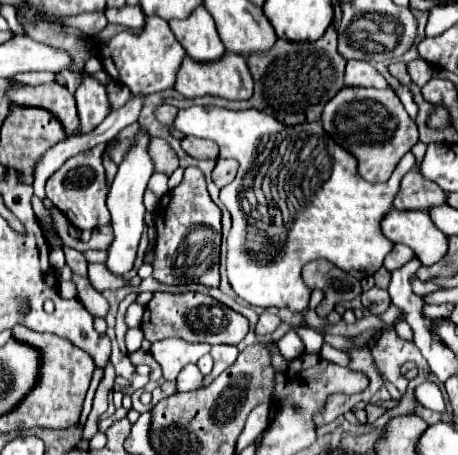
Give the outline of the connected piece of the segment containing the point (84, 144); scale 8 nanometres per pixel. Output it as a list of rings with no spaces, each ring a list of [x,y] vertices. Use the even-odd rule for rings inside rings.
[[[148,16],[146,18],[146,24],[144,24],[144,32],[140,36],[132,36],[128,32],[122,32],[122,34],[116,34],[114,38],[102,44],[98,44],[98,58],[102,62],[102,68],[118,82],[126,84],[130,90],[132,90],[131,100],[118,110],[110,112],[106,116],[106,120],[94,128],[94,132],[86,134],[86,136],[72,136],[72,138],[66,138],[62,140],[62,144],[56,144],[54,148],[50,148],[50,152],[46,152],[46,156],[38,162],[38,168],[34,172],[34,194],[44,200],[44,182],[74,154],[78,152],[84,152],[84,150],[90,150],[92,146],[100,144],[100,142],[110,142],[114,136],[118,136],[118,132],[126,126],[137,122],[140,110],[143,106],[145,98],[148,94],[154,94],[154,92],[164,92],[164,90],[170,90],[174,88],[176,84],[176,76],[178,76],[178,70],[182,66],[182,60],[184,60],[186,52],[182,48],[182,44],[176,40],[174,32],[170,30],[168,22],[164,20],[158,20],[156,16]]]

